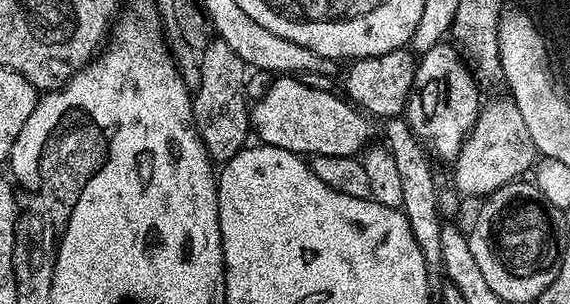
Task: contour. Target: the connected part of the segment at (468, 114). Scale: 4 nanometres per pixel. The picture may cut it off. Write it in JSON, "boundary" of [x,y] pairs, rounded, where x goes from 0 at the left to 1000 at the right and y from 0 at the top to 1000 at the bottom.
{"boundary":[[[777,132],[768,138],[763,155],[742,171],[733,194],[728,224],[728,283],[732,322],[735,309],[735,349],[742,359],[749,401],[723,398],[719,421],[728,451],[753,484],[754,503],[763,520],[765,513],[779,520],[784,539],[791,539],[805,510],[812,464],[818,461],[821,434],[830,421],[840,378],[844,283],[830,253],[828,234],[809,201],[800,155],[791,145],[782,151],[782,145],[784,138]]]}

